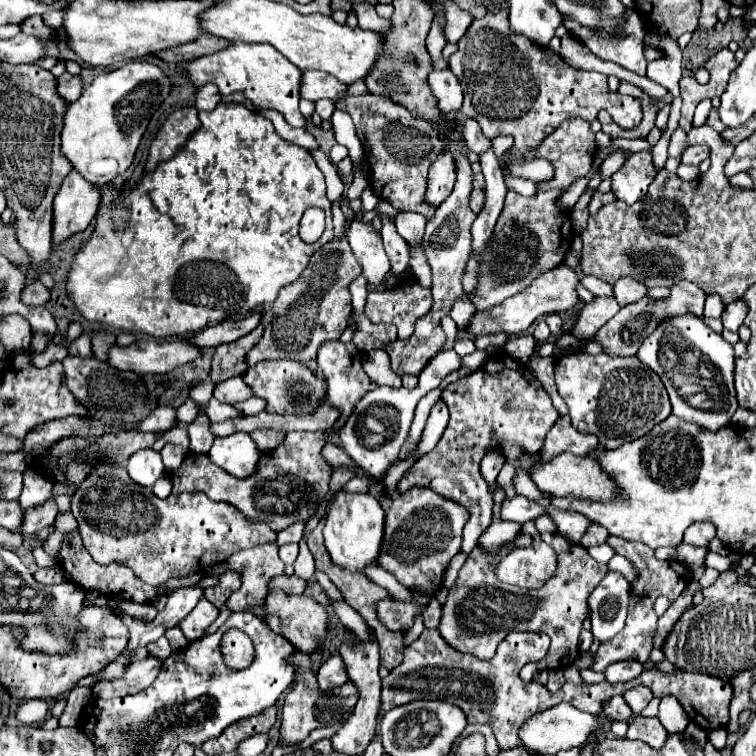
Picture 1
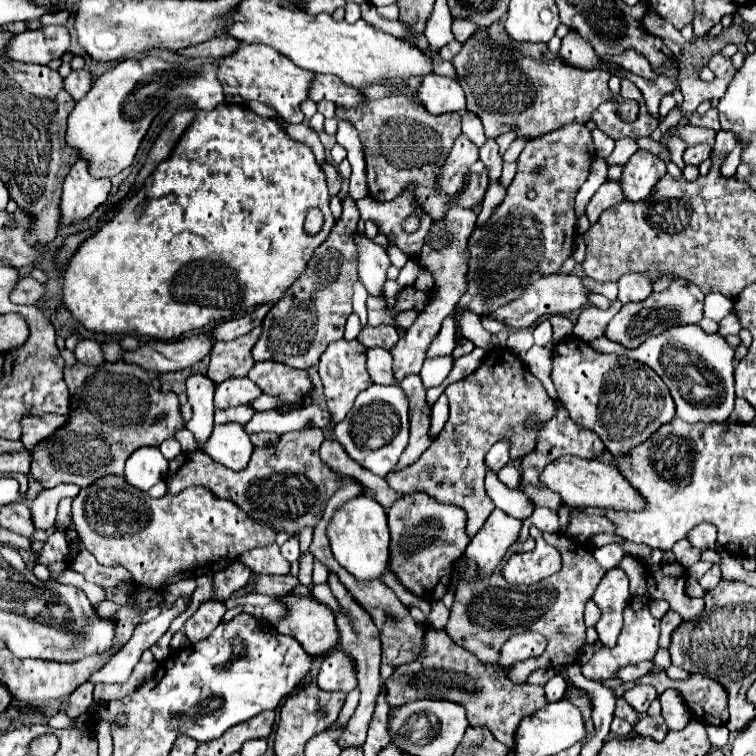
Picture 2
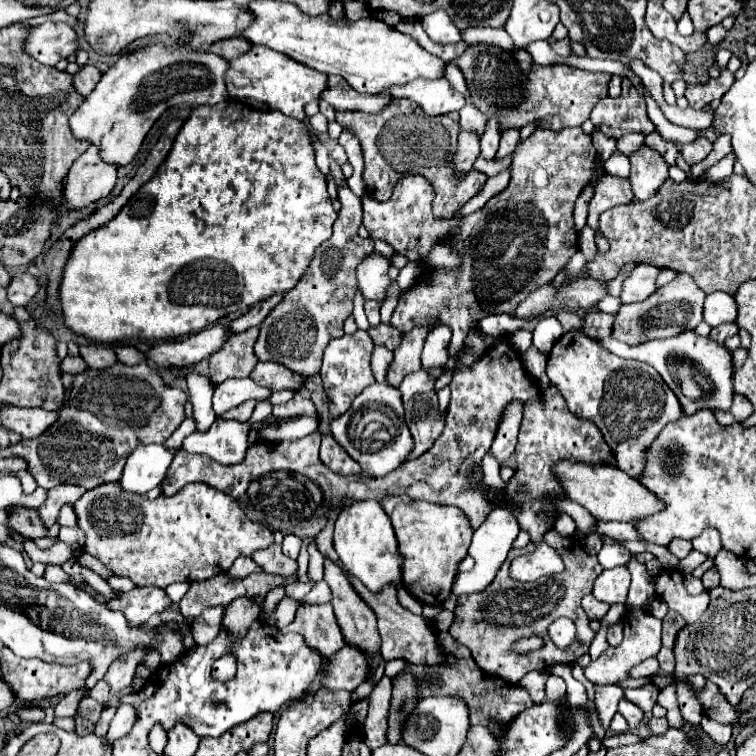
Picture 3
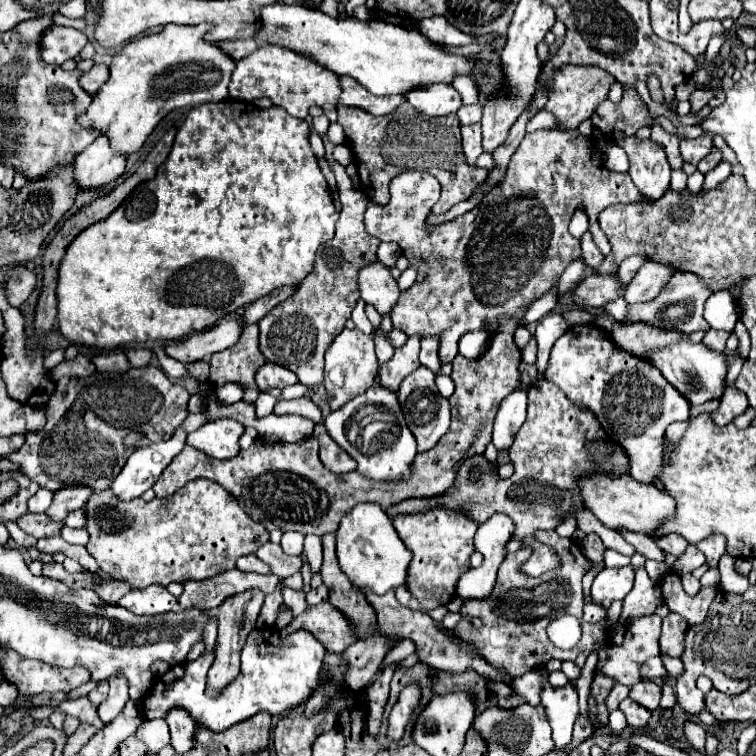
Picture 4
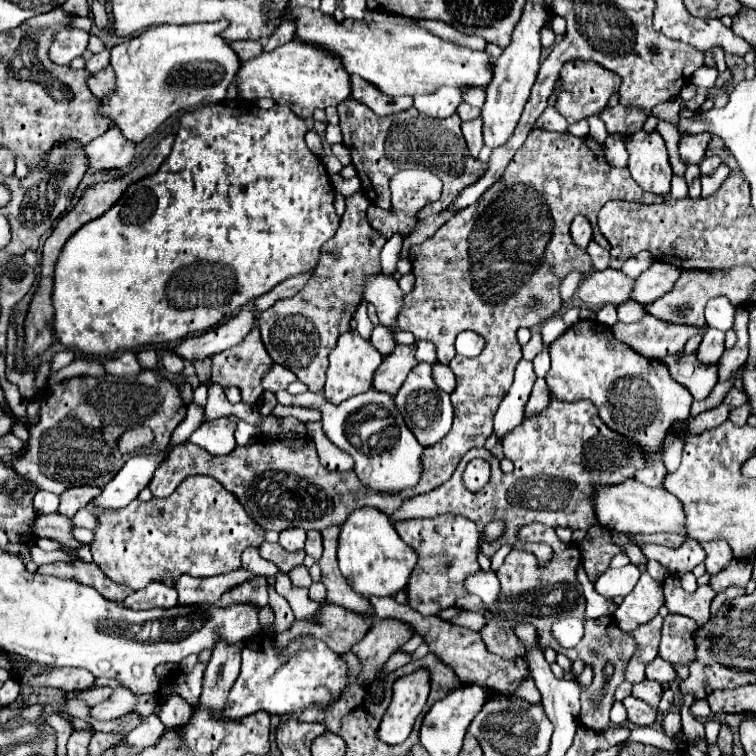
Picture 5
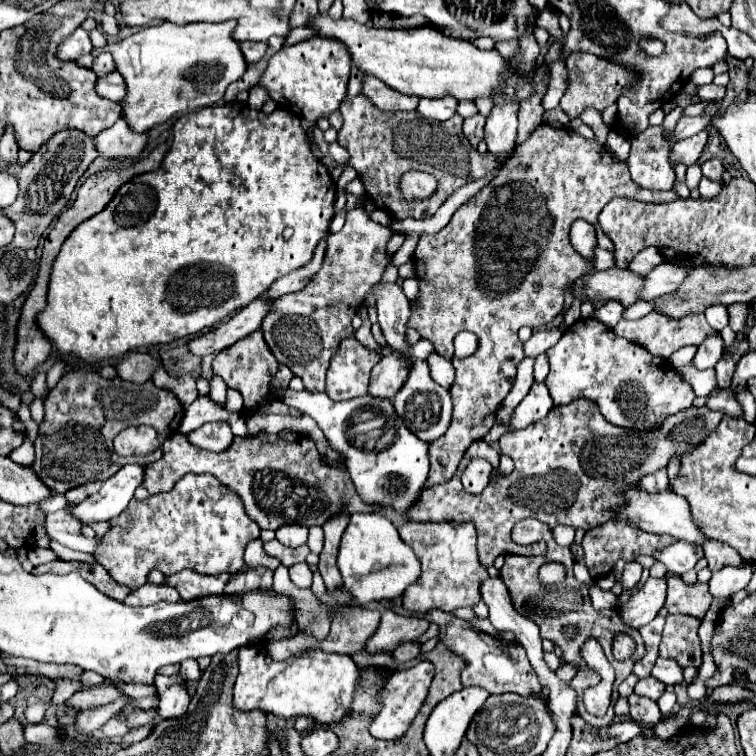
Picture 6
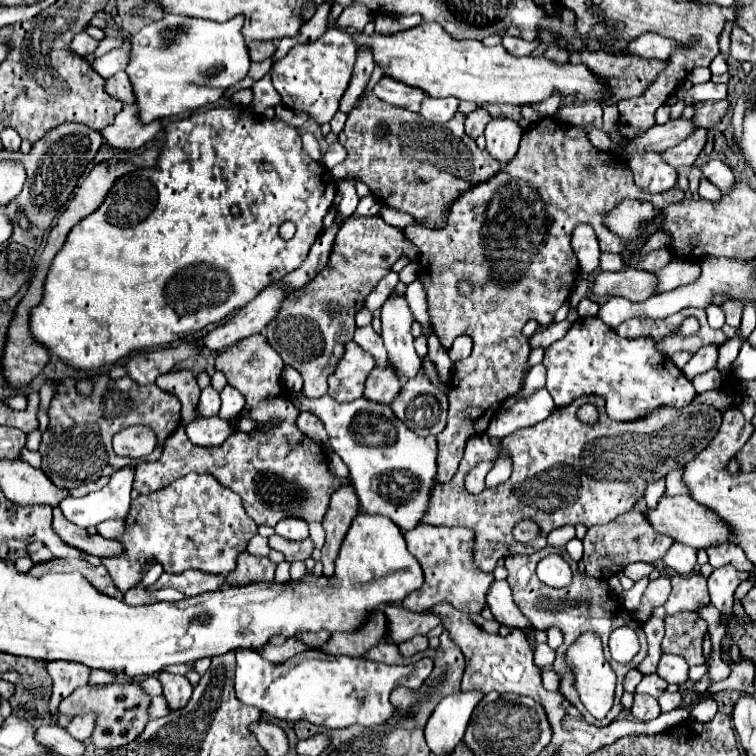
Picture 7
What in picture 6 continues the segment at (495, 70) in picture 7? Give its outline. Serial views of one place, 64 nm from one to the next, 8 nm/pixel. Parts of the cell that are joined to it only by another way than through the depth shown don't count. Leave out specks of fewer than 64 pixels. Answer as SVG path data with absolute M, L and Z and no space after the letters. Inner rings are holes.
M316 14L310 18L310 26L316 28L320 36L336 36L338 40L344 40L352 52L352 66L358 66L368 76L376 76L390 88L396 88L404 94L416 94L422 98L454 96L456 100L492 100L500 96L498 88L512 86L516 90L514 98L524 102L534 94L536 88L534 78L538 74L538 66L528 72L520 72L498 50L480 50L468 40L454 40L444 36L434 26L384 30L360 26L352 20L332 20L326 14Z

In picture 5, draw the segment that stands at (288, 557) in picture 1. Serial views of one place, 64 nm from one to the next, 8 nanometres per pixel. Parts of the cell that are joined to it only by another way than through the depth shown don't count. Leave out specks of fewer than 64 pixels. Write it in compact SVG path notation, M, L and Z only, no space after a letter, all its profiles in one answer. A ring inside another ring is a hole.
M288 528L286 532L280 532L280 540L278 542L290 552L302 550L304 542L306 542L306 532L302 528Z

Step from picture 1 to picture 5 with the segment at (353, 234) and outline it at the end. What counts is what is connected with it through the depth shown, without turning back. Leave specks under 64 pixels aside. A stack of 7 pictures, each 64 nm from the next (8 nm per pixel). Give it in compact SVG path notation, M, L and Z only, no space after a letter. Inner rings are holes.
M384 274L368 278L368 284L364 288L364 300L376 306L380 324L390 328L390 332L394 334L398 314L404 308L404 292L400 290L398 282Z

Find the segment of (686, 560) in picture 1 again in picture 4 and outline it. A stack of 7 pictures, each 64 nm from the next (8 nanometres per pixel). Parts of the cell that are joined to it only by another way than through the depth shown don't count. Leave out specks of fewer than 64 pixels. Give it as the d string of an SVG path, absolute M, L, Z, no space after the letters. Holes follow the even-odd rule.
M666 534L666 536L658 536L654 538L654 542L664 548L668 554L672 556L680 556L684 552L684 548L688 546L688 542L680 536L680 534Z

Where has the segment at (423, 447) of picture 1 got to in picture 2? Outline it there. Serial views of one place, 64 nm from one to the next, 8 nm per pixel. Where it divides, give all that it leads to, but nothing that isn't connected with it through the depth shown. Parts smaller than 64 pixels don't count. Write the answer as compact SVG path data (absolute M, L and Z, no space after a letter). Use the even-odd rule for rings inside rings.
M442 394L442 396L436 400L434 408L432 408L432 424L430 424L430 434L432 434L432 436L436 436L436 434L444 428L446 420L448 420L448 396L446 396L446 394Z

